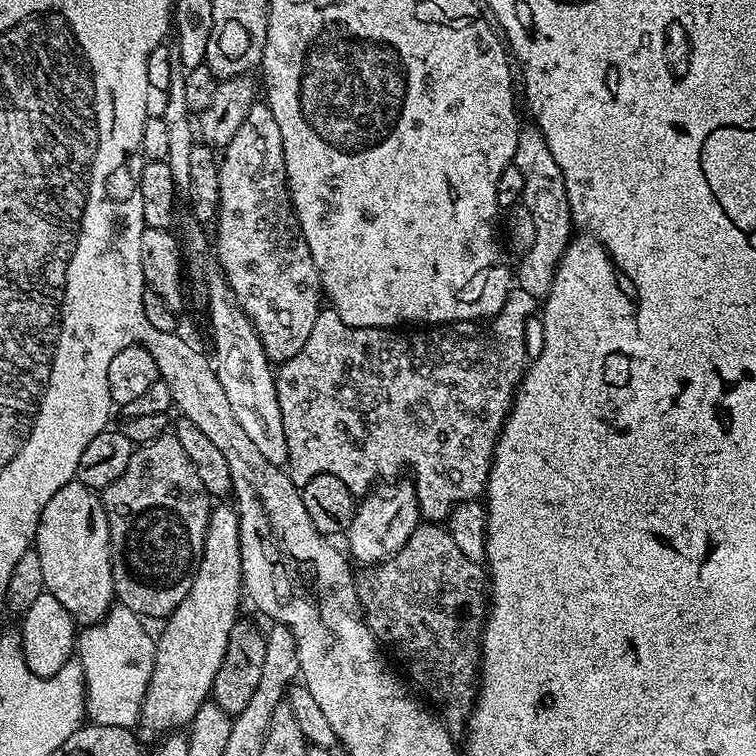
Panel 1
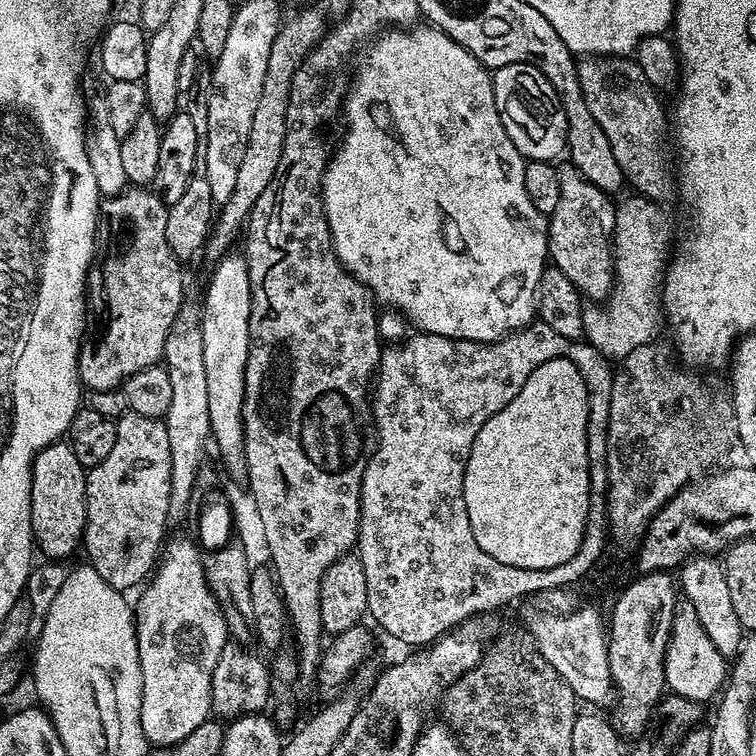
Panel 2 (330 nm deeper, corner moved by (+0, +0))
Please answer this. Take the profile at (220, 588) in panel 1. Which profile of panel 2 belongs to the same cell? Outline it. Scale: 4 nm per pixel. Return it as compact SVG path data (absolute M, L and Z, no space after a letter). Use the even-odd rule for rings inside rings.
M225 254L215 261L216 270L204 292L200 329L202 359L206 366L206 398L210 406L210 436L224 464L232 472L243 473L244 459L244 375L248 365L252 287L248 261L243 255Z

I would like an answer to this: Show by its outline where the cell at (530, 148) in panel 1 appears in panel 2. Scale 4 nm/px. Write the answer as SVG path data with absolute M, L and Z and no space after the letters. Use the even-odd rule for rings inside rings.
M631 195L625 198L624 204L620 202L615 205L616 231L611 237L611 246L615 255L615 279L618 281L618 291L614 299L616 298L620 303L613 306L612 316L624 324L615 324L600 306L588 306L583 309L583 339L594 345L612 362L623 361L624 357L629 356L635 348L653 339L652 331L656 328L658 308L652 303L655 300L657 303L662 273L670 256L668 247L672 244L672 228L668 225L667 214L660 209L663 207L647 196ZM619 288L620 293L618 293ZM632 299L636 299L637 304L628 304Z

